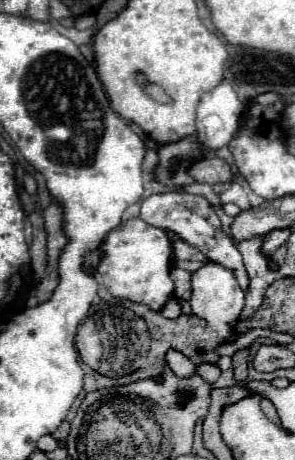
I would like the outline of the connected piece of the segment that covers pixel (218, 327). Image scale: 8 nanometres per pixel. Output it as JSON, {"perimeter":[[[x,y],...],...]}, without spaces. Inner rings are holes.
{"perimeter":[[[207,262],[199,270],[193,272],[191,290],[193,290],[193,294],[191,294],[189,304],[191,304],[193,314],[207,320],[207,326],[211,328],[211,332],[217,338],[227,338],[227,334],[231,334],[231,322],[239,320],[239,312],[245,304],[243,290],[239,288],[239,284],[235,280],[233,270],[229,270],[225,266],[219,266],[215,262]]]}

